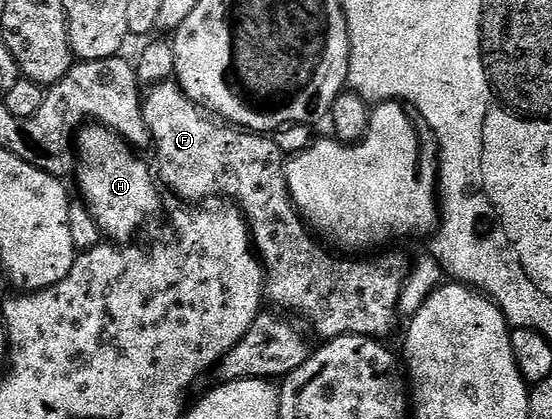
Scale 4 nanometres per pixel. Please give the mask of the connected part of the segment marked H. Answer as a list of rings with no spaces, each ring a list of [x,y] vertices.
[[[86,124],[76,135],[76,179],[86,197],[82,198],[101,233],[114,244],[129,243],[133,239],[130,237],[162,206],[151,163],[149,166],[133,153],[137,154],[107,126]]]

